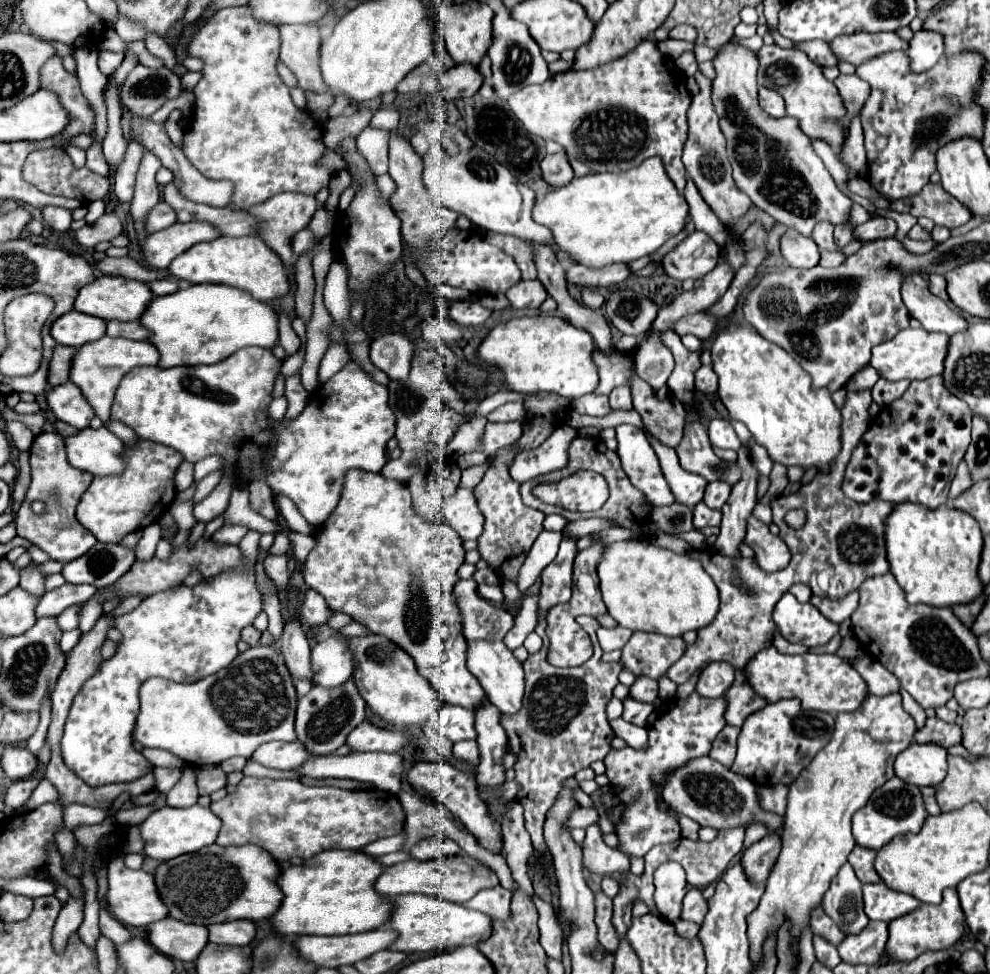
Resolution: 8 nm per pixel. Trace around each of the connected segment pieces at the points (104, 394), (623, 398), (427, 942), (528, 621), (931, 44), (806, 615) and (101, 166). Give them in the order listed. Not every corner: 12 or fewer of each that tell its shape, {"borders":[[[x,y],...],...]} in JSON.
{"borders":[[[106,335],[78,349],[70,381],[106,425],[122,377],[156,367],[150,341]],[[616,387],[610,393],[613,410],[633,408],[628,387]],[[398,895],[392,949],[478,945],[492,917],[434,895]],[[528,595],[516,617],[514,629],[504,637],[516,649],[538,625],[540,595]],[[916,31],[908,43],[914,73],[942,57],[938,33]],[[784,593],[774,623],[786,641],[826,645],[838,625]],[[100,143],[86,151],[86,167],[105,177],[111,170]]]}

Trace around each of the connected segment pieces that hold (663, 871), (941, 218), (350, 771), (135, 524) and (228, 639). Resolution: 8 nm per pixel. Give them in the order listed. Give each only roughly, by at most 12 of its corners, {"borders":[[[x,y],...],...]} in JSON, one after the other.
{"borders":[[[666,861],[654,873],[656,907],[678,921],[688,893],[680,863]],[[940,183],[890,209],[928,217],[948,229],[964,225],[970,209]],[[398,753],[316,755],[294,769],[312,779],[356,779],[398,793]],[[140,439],[92,481],[78,521],[102,543],[174,501],[174,449]],[[246,571],[180,585],[116,617],[114,657],[60,741],[90,787],[134,781],[142,681],[194,683],[234,661],[262,611]]]}

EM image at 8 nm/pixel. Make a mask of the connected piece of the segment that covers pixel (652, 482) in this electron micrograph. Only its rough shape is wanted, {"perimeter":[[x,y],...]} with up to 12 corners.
{"perimeter":[[616,427],[616,453],[654,507],[674,503],[658,457],[638,427]]}

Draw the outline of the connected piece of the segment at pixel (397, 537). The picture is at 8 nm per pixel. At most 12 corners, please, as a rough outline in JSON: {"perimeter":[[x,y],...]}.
{"perimeter":[[352,469],[304,581],[474,709],[462,539]]}

